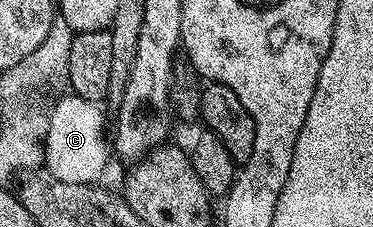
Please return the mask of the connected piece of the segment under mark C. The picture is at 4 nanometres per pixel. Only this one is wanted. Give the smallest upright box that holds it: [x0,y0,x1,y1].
[44,93,111,184]

